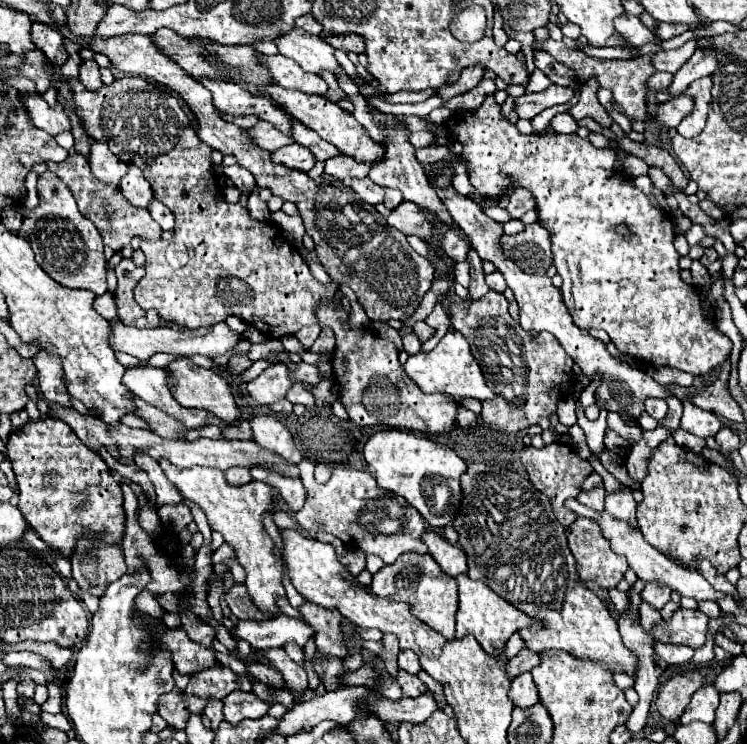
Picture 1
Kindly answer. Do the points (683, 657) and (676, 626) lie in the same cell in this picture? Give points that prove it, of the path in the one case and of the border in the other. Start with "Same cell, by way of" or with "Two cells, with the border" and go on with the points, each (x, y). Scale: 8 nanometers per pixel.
Two cells, with the border (653, 637), (656, 638), (656, 640), (659, 640), (660, 642), (666, 644), (670, 643), (690, 646), (690, 648), (693, 648), (695, 651)

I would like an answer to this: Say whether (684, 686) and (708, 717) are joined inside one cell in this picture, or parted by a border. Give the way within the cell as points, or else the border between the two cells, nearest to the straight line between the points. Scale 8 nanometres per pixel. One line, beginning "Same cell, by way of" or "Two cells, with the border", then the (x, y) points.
Two cells, with the border (679, 721), (683, 711), (692, 699), (692, 694), (703, 685)

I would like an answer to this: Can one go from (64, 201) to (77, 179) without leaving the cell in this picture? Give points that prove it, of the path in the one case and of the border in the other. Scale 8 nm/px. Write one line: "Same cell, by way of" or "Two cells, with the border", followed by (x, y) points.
Two cells, with the border (48, 171), (54, 173), (68, 186), (72, 196), (76, 199), (80, 212), (94, 223), (98, 232), (102, 235), (104, 245)

